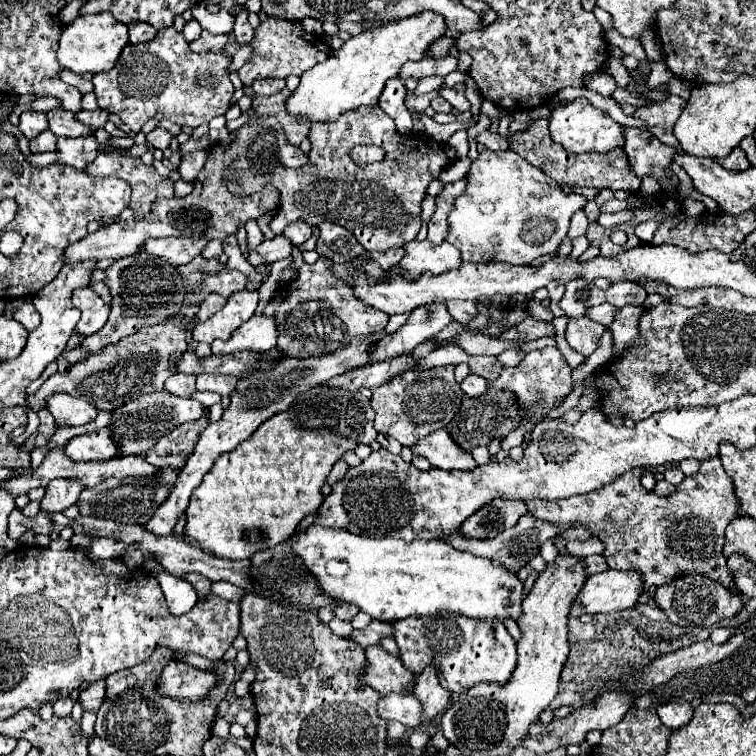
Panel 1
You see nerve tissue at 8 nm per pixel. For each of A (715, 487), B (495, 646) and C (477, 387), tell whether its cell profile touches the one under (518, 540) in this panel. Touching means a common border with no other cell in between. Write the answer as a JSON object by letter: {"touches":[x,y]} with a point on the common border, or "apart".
{"A":{"touches":[545,520]},"B":"apart","C":"apart"}

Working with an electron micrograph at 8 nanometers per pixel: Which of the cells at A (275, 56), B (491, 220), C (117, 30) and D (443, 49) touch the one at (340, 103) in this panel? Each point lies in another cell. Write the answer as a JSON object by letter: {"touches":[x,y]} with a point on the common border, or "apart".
{"A":{"touches":[317,63]},"B":"apart","C":"apart","D":{"touches":[433,40]}}

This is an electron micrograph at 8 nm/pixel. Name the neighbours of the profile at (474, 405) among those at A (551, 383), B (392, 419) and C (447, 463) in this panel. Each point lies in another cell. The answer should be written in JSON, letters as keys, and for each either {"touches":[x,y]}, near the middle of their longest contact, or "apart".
{"A":{"touches":[514,399]},"B":{"touches":[456,412]},"C":{"touches":[455,441]}}

